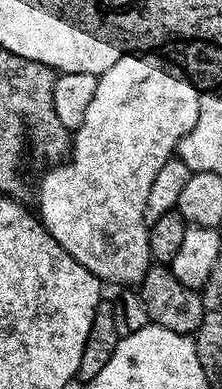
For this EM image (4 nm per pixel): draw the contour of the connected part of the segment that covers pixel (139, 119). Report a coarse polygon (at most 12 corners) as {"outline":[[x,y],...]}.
{"outline":[[157,54],[97,77],[42,226],[103,282],[151,267],[147,193],[199,118]]}

